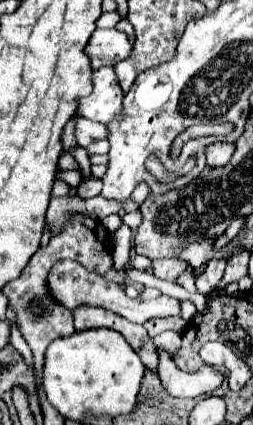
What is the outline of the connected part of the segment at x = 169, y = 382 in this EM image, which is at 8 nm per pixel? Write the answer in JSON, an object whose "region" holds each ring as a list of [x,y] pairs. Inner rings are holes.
{"region":[[[157,347],[159,355],[159,375],[173,397],[199,397],[199,395],[211,395],[217,387],[223,383],[223,373],[219,373],[215,367],[201,367],[197,373],[183,373],[175,367],[171,355]]]}

